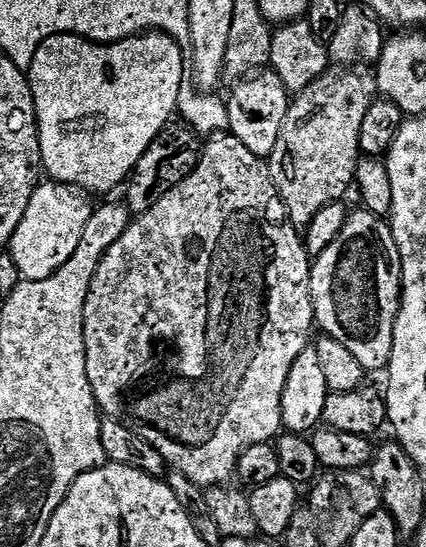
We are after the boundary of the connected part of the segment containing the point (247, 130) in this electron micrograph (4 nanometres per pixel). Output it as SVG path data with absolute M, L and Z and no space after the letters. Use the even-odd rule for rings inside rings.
M257 71L250 76L242 77L232 86L227 96L229 106L228 132L251 155L268 159L275 151L275 143L279 143L279 131L283 131L283 119L287 119L291 94L283 87L283 79L272 71Z

